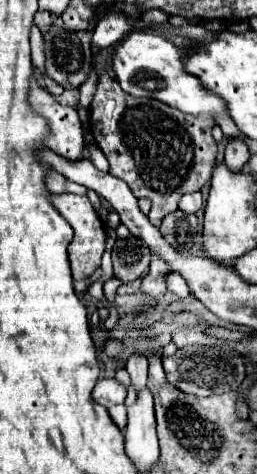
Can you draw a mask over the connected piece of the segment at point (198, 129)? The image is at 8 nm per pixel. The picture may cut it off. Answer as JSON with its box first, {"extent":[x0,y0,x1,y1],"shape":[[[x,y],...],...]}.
{"extent":[90,71,216,225],"shape":[[[106,71],[98,75],[96,93],[90,103],[90,133],[96,139],[96,145],[102,149],[110,163],[110,173],[114,177],[120,177],[128,183],[132,193],[136,197],[148,197],[152,201],[152,209],[148,213],[148,219],[154,225],[160,225],[160,219],[172,211],[178,209],[178,201],[184,193],[200,191],[212,177],[212,171],[216,167],[216,141],[210,133],[214,127],[212,119],[208,117],[194,117],[186,115],[178,109],[172,109],[156,99],[136,99],[128,93],[124,93],[116,79],[112,79]]]}

